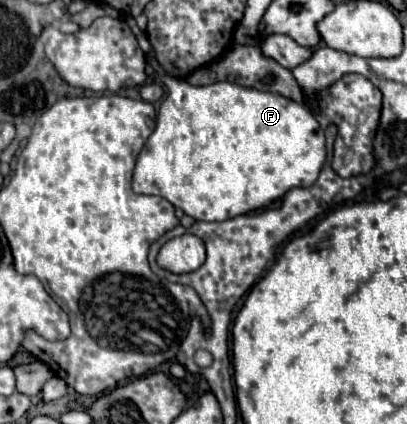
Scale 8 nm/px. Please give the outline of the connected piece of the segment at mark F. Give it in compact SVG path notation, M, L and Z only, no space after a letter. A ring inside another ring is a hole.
M129 18L128 24L149 64L169 91L167 99L161 103L157 127L137 157L133 171L135 193L161 195L199 221L225 221L267 207L293 187L311 187L317 181L325 163L325 133L307 105L295 103L283 95L247 89L229 81L197 87L183 79L167 79L167 75L159 71L159 63L146 34L138 28L134 18Z

